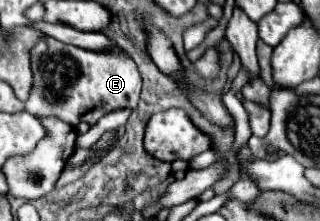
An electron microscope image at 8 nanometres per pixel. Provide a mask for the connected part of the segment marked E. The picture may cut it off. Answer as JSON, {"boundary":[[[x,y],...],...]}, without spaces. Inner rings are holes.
{"boundary":[[[42,34],[42,38],[30,48],[30,60],[34,84],[24,102],[24,112],[36,118],[54,116],[70,126],[78,126],[80,122],[94,126],[102,116],[118,108],[134,110],[138,106],[142,78],[124,50],[118,54],[98,54]]]}

